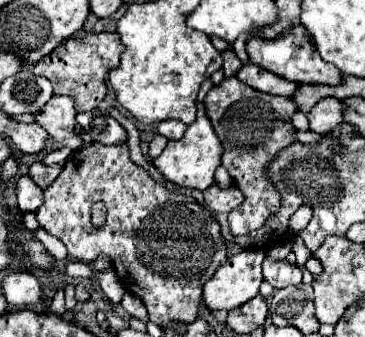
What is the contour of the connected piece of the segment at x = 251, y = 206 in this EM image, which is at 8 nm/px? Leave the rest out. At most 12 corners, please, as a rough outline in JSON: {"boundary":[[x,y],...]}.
{"boundary":[[233,76],[205,110],[223,166],[245,196],[231,234],[261,228],[281,194],[267,178],[295,142],[289,96]]}

